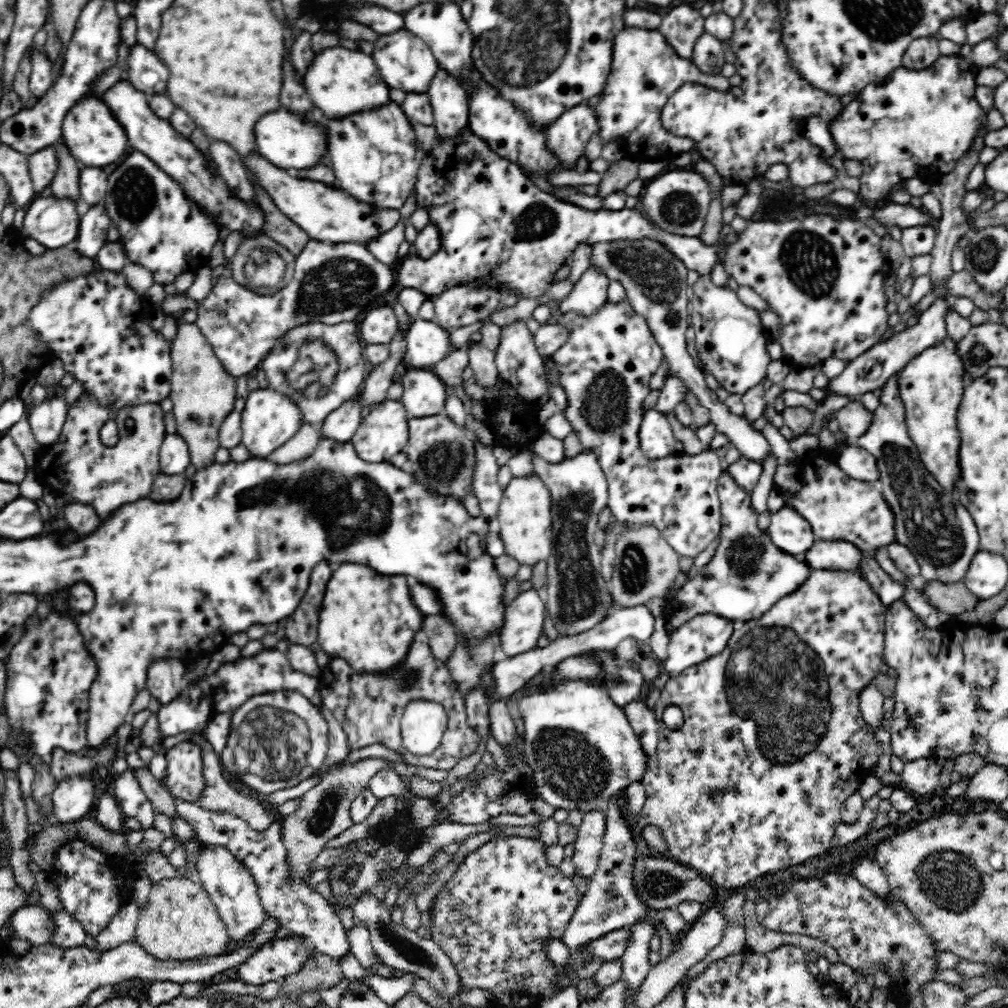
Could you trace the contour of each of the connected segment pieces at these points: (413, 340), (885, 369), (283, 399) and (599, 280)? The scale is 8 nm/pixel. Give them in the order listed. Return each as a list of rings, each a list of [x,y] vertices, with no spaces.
[[[414,319],[406,336],[406,357],[414,368],[431,369],[437,362],[444,360],[452,351],[469,350],[478,344],[475,340],[468,340],[463,346],[456,347],[450,341],[450,334],[445,328],[433,321]]]
[[[940,297],[934,301],[926,311],[921,312],[919,322],[914,326],[897,333],[884,342],[876,343],[864,354],[849,361],[839,376],[830,379],[826,388],[831,390],[831,394],[844,394],[844,396],[849,396],[852,399],[854,396],[864,394],[864,392],[880,389],[880,386],[884,386],[884,382],[894,372],[904,368],[917,354],[941,343],[947,337],[946,319],[951,310],[951,304],[947,299]]]
[[[270,387],[250,391],[241,415],[241,443],[248,448],[252,457],[260,457],[260,459],[271,454],[284,442],[288,442],[302,426],[300,407],[288,398],[288,395]]]
[[[591,264],[575,282],[570,294],[561,300],[560,311],[576,311],[582,315],[596,313],[606,302],[609,282],[607,274]]]

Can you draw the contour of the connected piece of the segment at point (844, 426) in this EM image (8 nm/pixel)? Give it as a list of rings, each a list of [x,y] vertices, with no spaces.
[[[851,400],[835,412],[832,423],[834,429],[840,430],[849,440],[855,441],[870,426],[873,411],[866,410],[860,401]]]

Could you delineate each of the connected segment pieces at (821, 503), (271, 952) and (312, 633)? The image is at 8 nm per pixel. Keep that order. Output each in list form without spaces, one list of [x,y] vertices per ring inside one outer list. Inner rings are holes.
[[[820,452],[804,459],[799,473],[802,490],[793,497],[786,493],[785,504],[793,506],[806,518],[816,540],[843,538],[868,553],[877,546],[896,542],[895,516],[878,483],[850,478],[835,460],[835,456]]]
[[[295,937],[288,939],[276,939],[268,945],[259,948],[246,962],[239,964],[236,968],[236,980],[246,984],[266,984],[272,981],[278,984],[283,981],[286,976],[296,974],[296,970],[300,970],[300,966],[304,966],[304,958],[306,948],[312,946],[304,938]]]
[[[320,562],[312,569],[306,594],[285,624],[285,639],[290,645],[314,646],[318,638],[318,614],[322,610],[322,598],[330,576],[332,568],[328,562]]]

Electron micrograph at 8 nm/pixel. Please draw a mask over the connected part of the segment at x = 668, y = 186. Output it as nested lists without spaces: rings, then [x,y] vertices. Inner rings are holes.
[[[674,167],[673,170],[666,169],[648,184],[646,194],[642,198],[642,208],[652,224],[668,233],[688,238],[698,237],[706,224],[712,202],[711,192],[710,183],[700,174]]]

